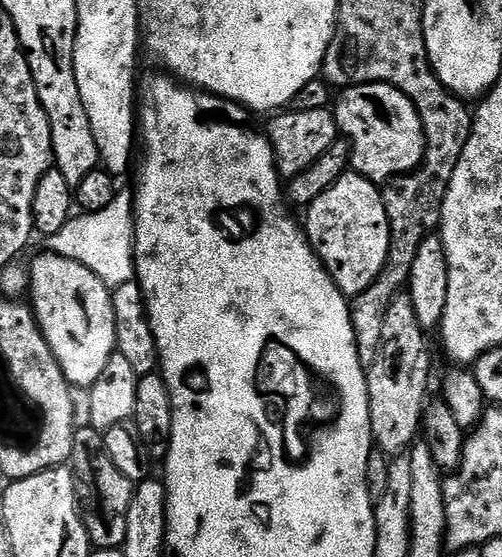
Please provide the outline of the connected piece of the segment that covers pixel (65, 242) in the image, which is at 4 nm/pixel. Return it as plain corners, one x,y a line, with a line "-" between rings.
114,203
92,214
86,225
81,225
80,216
74,215
69,218
69,222
57,233
48,238
48,248
56,253
58,257
66,257
72,261
80,261
89,270
96,273
102,281
110,286
116,287
134,280
135,259
117,240
125,237
129,233
129,221
121,217
120,204

